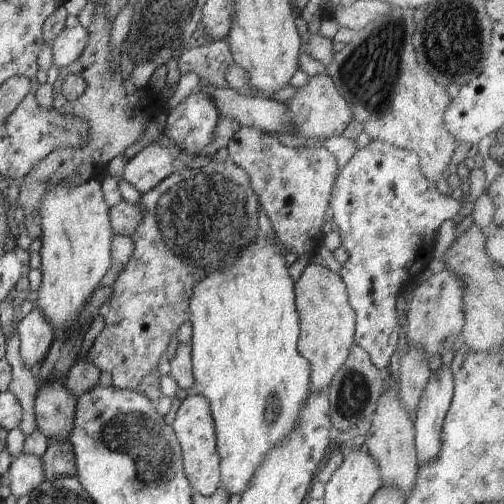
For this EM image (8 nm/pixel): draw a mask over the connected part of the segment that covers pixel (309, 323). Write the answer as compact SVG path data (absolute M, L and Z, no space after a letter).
M308 262L293 285L300 323L298 350L311 366L310 390L324 391L354 344L356 313L348 302L347 288L339 273L325 266Z

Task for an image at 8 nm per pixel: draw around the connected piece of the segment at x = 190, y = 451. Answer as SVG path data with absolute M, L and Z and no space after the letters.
M189 394L176 410L171 425L178 439L178 444L181 444L184 472L192 490L202 496L209 497L221 484L220 457L209 402L200 394Z

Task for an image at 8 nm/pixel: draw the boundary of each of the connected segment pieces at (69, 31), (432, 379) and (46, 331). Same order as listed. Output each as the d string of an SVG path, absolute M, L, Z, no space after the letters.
M82 25L64 27L56 36L51 49L53 64L67 67L82 54L88 42L88 31Z
M442 366L437 371L430 370L430 376L424 385L416 410L415 426L415 449L417 459L420 463L436 458L440 452L440 429L443 425L446 413L448 412L453 397L453 376L450 369Z
M36 306L15 326L20 338L20 354L23 363L30 370L37 370L46 356L53 337L53 326L46 320L44 313Z

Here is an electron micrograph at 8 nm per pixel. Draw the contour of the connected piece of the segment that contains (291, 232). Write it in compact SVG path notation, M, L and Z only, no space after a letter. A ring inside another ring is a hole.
M242 126L226 147L229 148L228 158L248 173L260 206L270 218L275 236L287 252L293 252L298 257L307 254L311 258L325 239L321 228L340 171L334 155L321 145L283 146L274 134Z

